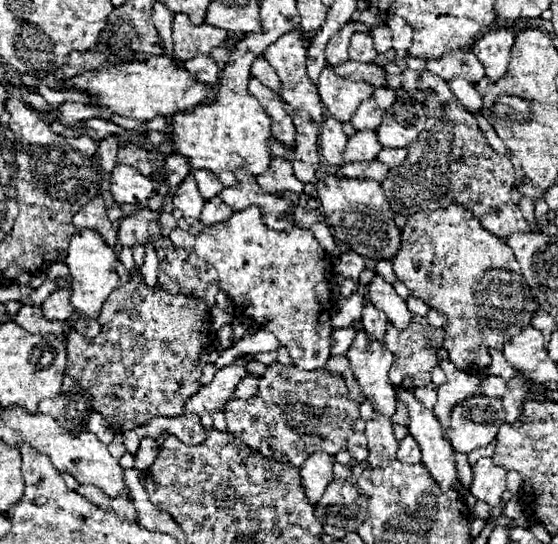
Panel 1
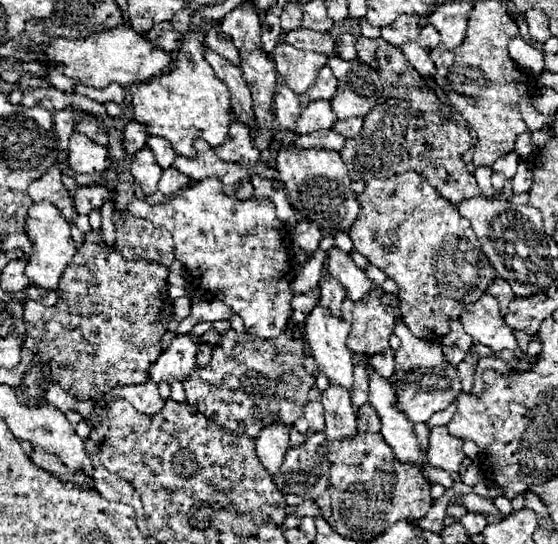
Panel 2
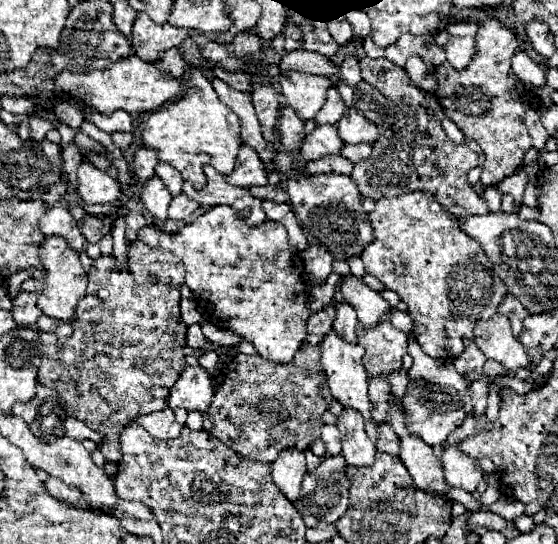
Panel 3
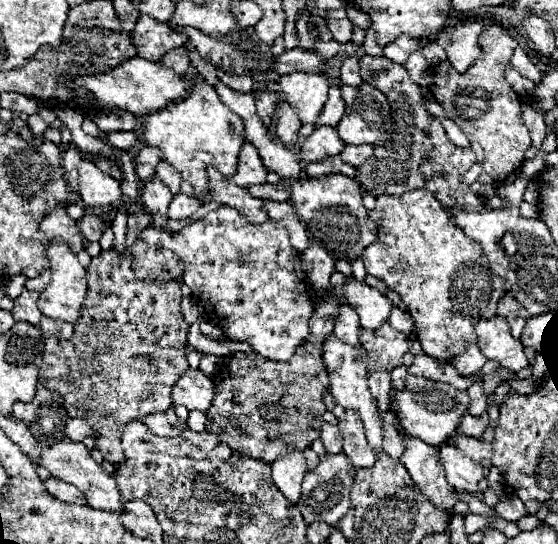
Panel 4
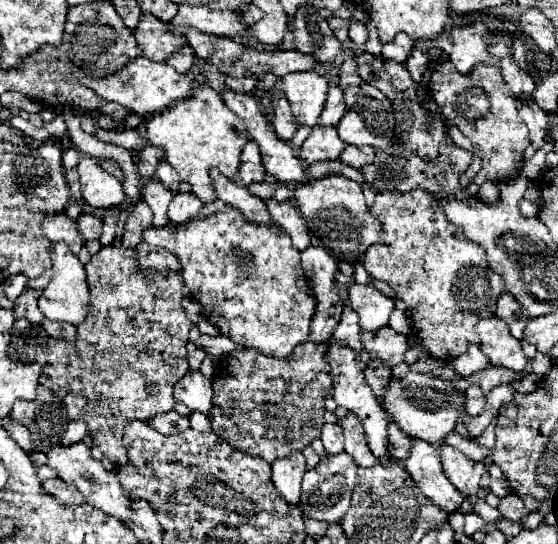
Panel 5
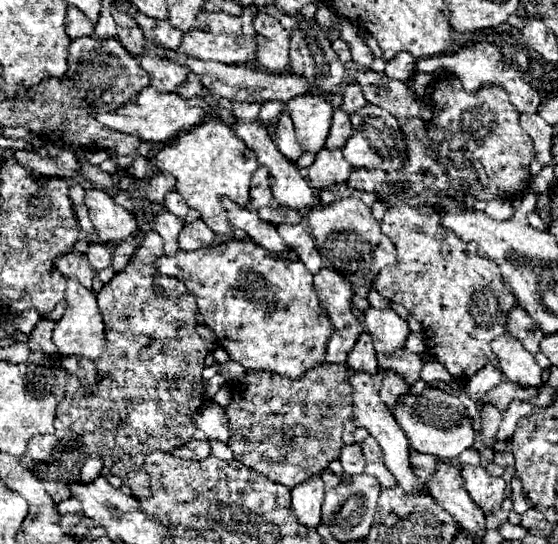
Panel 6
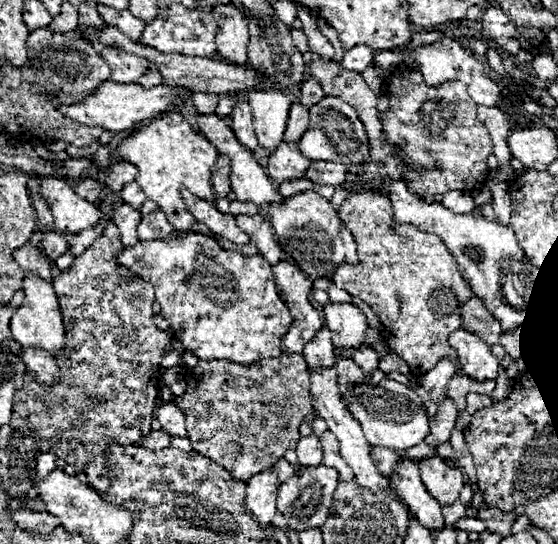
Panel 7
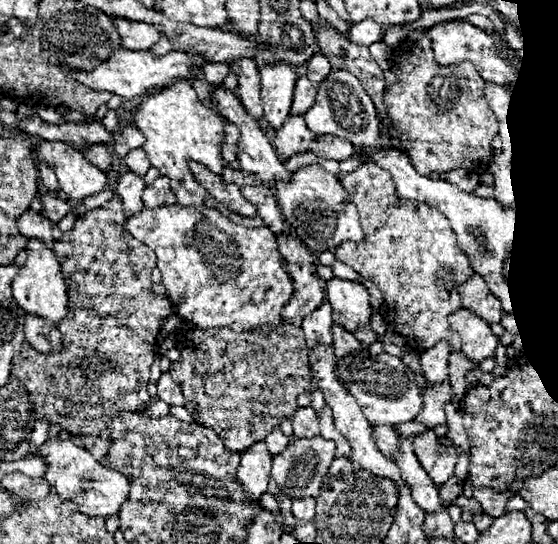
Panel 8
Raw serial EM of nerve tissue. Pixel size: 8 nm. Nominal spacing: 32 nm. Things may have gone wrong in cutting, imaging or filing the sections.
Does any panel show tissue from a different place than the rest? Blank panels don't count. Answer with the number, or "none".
none

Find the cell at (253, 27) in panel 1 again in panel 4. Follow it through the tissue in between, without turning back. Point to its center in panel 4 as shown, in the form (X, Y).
(208, 7)

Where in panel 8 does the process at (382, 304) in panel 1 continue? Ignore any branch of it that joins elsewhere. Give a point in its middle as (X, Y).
(350, 303)

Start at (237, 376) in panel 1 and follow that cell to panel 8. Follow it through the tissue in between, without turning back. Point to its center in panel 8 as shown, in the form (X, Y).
(169, 391)

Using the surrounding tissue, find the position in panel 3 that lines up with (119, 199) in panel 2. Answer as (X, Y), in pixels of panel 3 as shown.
(129, 228)

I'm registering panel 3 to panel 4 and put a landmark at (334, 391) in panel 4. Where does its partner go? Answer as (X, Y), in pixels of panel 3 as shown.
(334, 391)

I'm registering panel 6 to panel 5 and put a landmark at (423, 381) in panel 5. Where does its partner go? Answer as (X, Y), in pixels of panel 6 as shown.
(439, 400)

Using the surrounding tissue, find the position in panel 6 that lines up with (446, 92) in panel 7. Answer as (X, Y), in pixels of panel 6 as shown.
(488, 99)

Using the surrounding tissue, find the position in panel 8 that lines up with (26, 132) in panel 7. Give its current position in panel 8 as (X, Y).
(33, 95)

